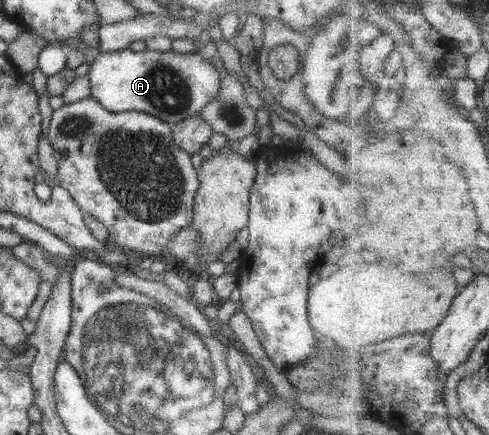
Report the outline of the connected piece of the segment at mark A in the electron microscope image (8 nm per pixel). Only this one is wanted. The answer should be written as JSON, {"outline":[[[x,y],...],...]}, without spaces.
{"outline":[[[124,49],[120,51],[98,54],[87,73],[90,83],[90,94],[88,97],[95,99],[102,109],[109,113],[141,112],[156,117],[168,127],[176,123],[194,117],[199,114],[200,109],[211,99],[218,95],[220,79],[218,78],[218,67],[212,62],[203,59],[199,53],[189,52],[174,54],[171,51],[156,52],[144,50],[134,53]]]}

